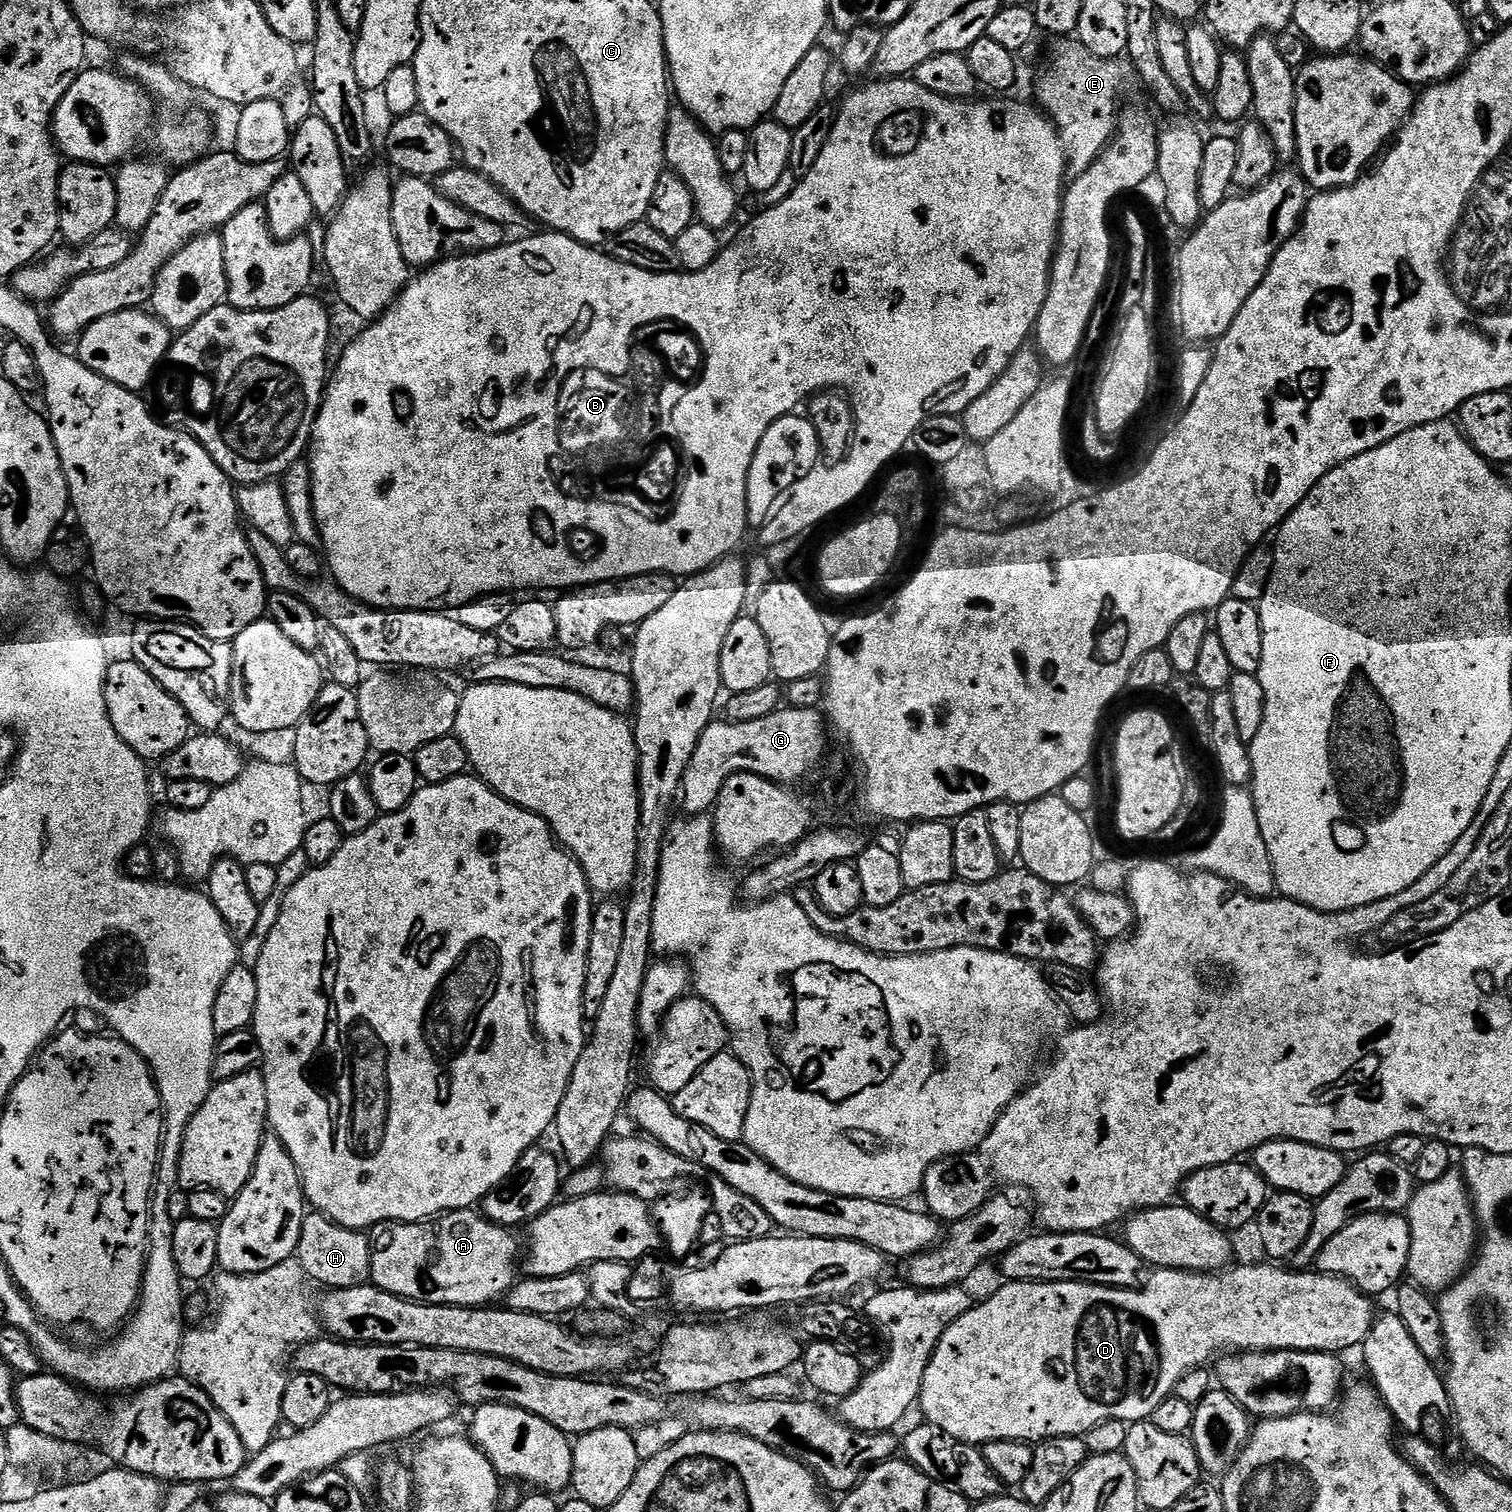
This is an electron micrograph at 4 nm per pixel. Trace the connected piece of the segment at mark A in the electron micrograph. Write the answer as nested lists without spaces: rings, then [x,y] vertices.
[[[476,1210],[445,1212],[418,1224],[383,1225],[375,1233],[372,1246],[372,1279],[375,1287],[403,1300],[417,1300],[420,1304],[453,1304],[463,1308],[482,1308],[495,1305],[507,1297],[517,1283],[516,1259],[521,1259],[522,1244],[512,1237],[509,1229],[485,1220]]]

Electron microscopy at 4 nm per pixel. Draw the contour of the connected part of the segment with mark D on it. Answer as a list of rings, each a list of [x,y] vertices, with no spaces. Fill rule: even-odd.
[[[1264,1262],[1268,1264],[1244,1264],[1241,1268],[1237,1266],[1229,1267],[1227,1270],[1221,1271],[1219,1274],[1210,1272],[1189,1272],[1178,1268],[1162,1268],[1157,1267],[1156,1272],[1152,1277],[1149,1275],[1139,1286],[1135,1288],[1107,1288],[1106,1286],[1098,1286],[1097,1284],[1079,1284],[1078,1282],[1062,1282],[1061,1284],[1025,1284],[1023,1282],[1004,1282],[1001,1283],[1001,1288],[993,1294],[989,1300],[984,1300],[977,1303],[969,1312],[962,1314],[962,1318],[958,1318],[954,1323],[947,1328],[942,1334],[942,1338],[938,1342],[938,1346],[934,1350],[934,1354],[930,1358],[930,1366],[926,1368],[924,1381],[922,1382],[922,1390],[920,1391],[920,1399],[918,1401],[919,1411],[924,1411],[923,1419],[929,1424],[938,1426],[942,1430],[946,1430],[946,1434],[954,1434],[954,1438],[958,1438],[967,1444],[975,1444],[983,1446],[990,1442],[998,1442],[999,1440],[1023,1440],[1025,1442],[1039,1442],[1049,1440],[1050,1438],[1058,1438],[1059,1436],[1084,1436],[1090,1430],[1094,1430],[1094,1426],[1098,1426],[1102,1422],[1110,1422],[1111,1420],[1123,1420],[1125,1422],[1144,1422],[1147,1421],[1153,1414],[1154,1410],[1158,1410],[1158,1406],[1162,1406],[1162,1402],[1166,1402],[1169,1396],[1173,1395],[1178,1386],[1178,1382],[1186,1373],[1191,1372],[1193,1368],[1203,1368],[1209,1362],[1215,1361],[1218,1354],[1235,1354],[1237,1352],[1277,1352],[1285,1348],[1286,1350],[1302,1350],[1303,1352],[1331,1352],[1333,1354],[1344,1354],[1347,1348],[1359,1349],[1366,1337],[1370,1334],[1373,1324],[1378,1319],[1378,1312],[1372,1309],[1373,1301],[1365,1296],[1359,1288],[1348,1283],[1347,1280],[1342,1280],[1338,1276],[1329,1276],[1319,1270],[1291,1270],[1287,1272],[1287,1267],[1277,1266],[1272,1262]]]

